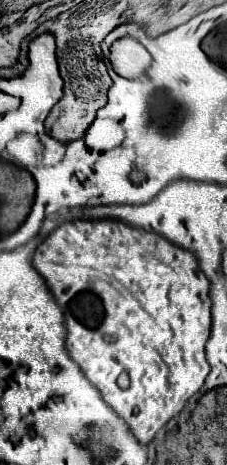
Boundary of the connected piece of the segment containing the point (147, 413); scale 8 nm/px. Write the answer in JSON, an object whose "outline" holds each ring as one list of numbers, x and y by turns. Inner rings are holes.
{"outline":[[105,218,105,220,73,220,73,222,65,222,61,224,59,228,55,228,35,250,35,256,33,256,33,266,35,270,45,278,47,282,47,288,51,290,51,294,55,296,57,300,57,306,61,308,61,312,65,312,65,326,67,326,67,338,65,338,65,346,69,350,69,356,79,364,79,368,83,370,83,374,89,378,91,384,95,384,101,394,103,394,103,400,129,424,131,432,141,440,141,444,149,444,155,434,173,418,177,416,185,402,195,394,199,392,199,388,203,386,211,366,207,364,207,358,205,358,205,344,211,336,211,300,209,300,209,280,205,278,205,274,201,272,199,268,199,260,195,258,195,254,191,250,185,250,185,248,179,248,177,244,169,242,167,238,155,234,155,232,147,232,147,230,141,230,141,228,133,228,121,220,111,220,111,218],[127,372,129,374,129,380,131,380,131,386,127,390,121,390,117,386,117,378]]}

